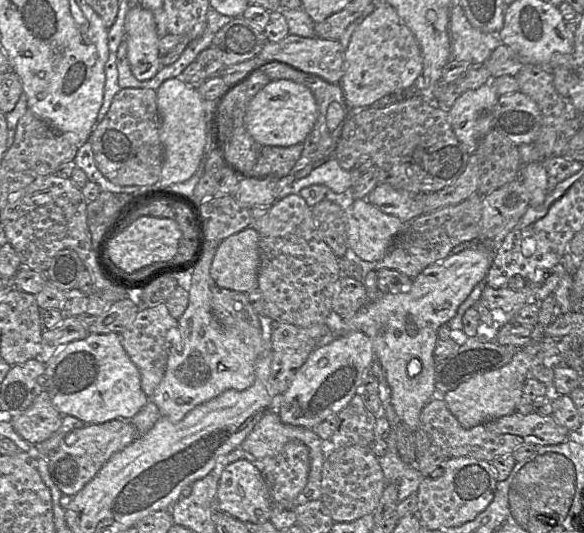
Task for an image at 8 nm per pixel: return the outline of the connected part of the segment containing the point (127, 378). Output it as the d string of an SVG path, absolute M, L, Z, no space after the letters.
M88 334L84 339L72 341L45 363L47 381L45 390L62 416L73 416L85 424L103 424L111 420L131 420L150 400L141 388L141 375L121 343L121 335Z

